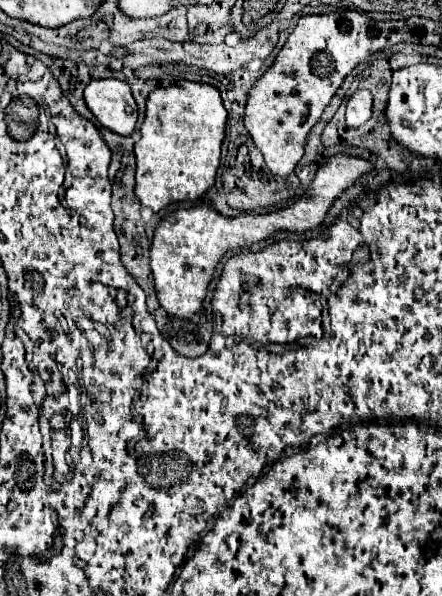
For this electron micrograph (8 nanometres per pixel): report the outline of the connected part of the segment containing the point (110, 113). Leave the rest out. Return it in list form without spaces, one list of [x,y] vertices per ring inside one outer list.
[[[105,78],[85,88],[85,102],[101,126],[121,136],[131,136],[137,124],[137,104],[127,82]]]

